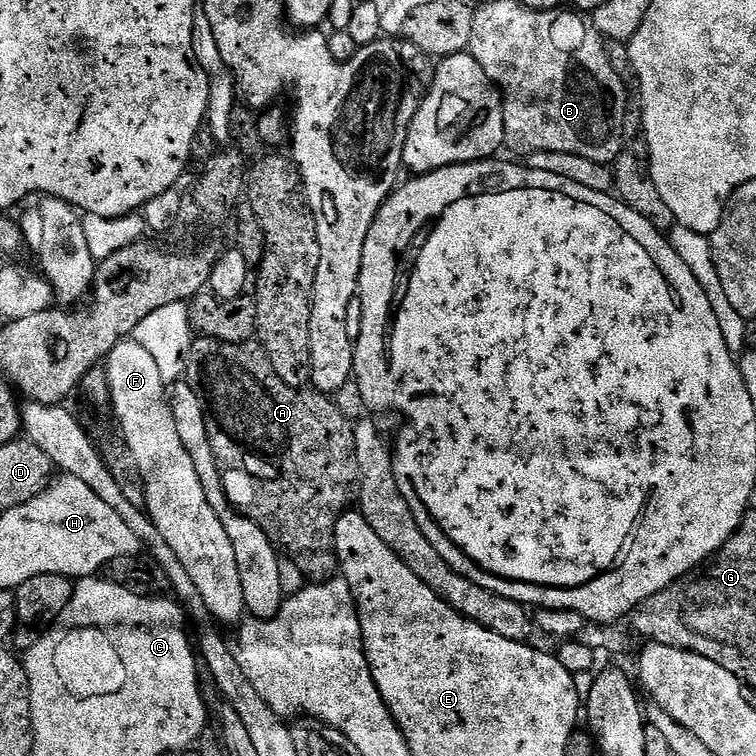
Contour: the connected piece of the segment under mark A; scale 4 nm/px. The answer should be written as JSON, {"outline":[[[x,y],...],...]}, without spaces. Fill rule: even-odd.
{"outline":[[[200,336],[193,339],[190,350],[186,354],[186,382],[198,394],[198,398],[204,407],[206,418],[206,434],[210,438],[210,446],[214,450],[216,464],[220,468],[220,482],[224,485],[224,492],[228,495],[228,502],[242,513],[249,516],[256,525],[270,538],[270,542],[276,547],[277,553],[283,559],[294,562],[298,570],[302,570],[305,581],[323,582],[331,580],[337,575],[338,561],[336,558],[336,523],[342,513],[349,511],[354,493],[358,488],[360,471],[356,465],[356,451],[354,450],[354,424],[350,419],[340,413],[340,408],[335,404],[335,399],[329,398],[325,393],[315,390],[301,390],[286,386],[278,374],[270,366],[268,356],[260,348],[259,343],[249,342],[246,344],[221,344],[218,340],[211,340],[209,336]]]}

